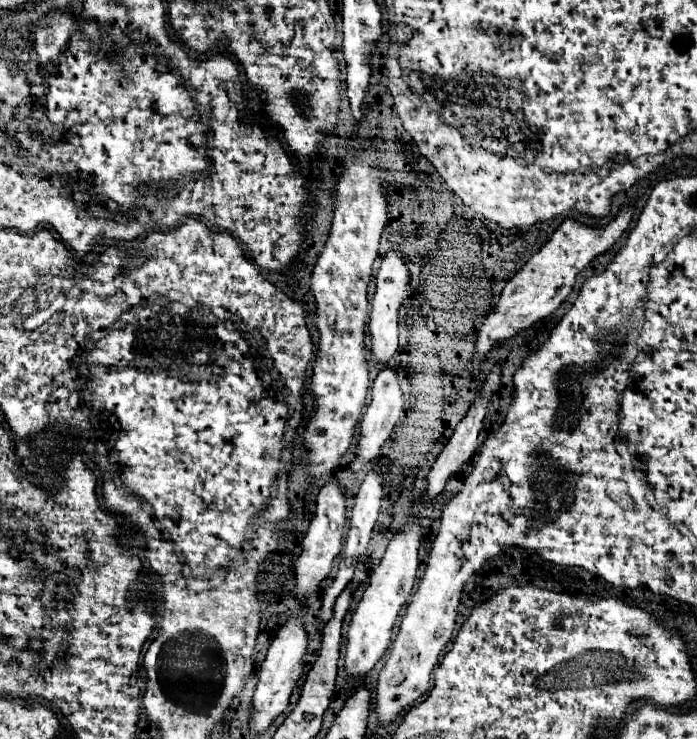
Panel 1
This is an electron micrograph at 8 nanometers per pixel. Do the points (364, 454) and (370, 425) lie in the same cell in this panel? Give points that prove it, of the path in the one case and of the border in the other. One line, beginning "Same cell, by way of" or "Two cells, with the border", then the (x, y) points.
Same cell, by way of (365, 454)

